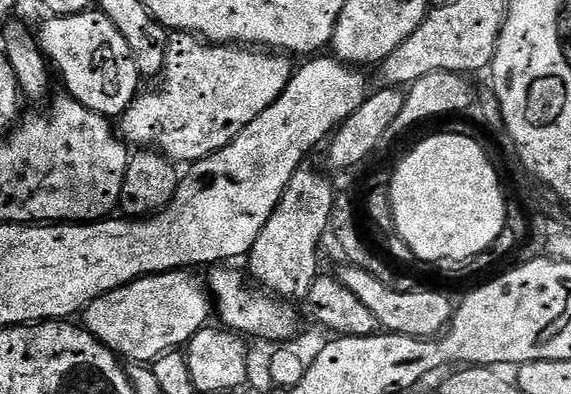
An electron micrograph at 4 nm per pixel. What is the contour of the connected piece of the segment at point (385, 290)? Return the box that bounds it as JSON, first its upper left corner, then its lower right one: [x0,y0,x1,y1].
[335,264,454,338]

